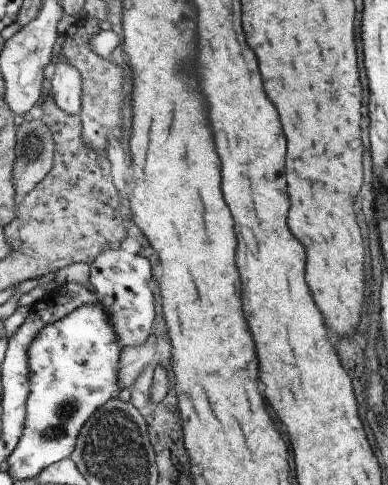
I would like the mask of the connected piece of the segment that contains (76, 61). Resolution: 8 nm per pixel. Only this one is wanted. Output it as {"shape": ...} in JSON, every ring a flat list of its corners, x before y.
{"shape":[[81,19,79,30,73,36,67,36,58,42,57,55,63,57,77,68,82,77,80,110,78,113,81,127,78,129,82,142,96,152,105,155,106,135,114,135,121,139,121,69,111,65,109,60,94,54,88,46,88,37,98,29,97,19]]}

